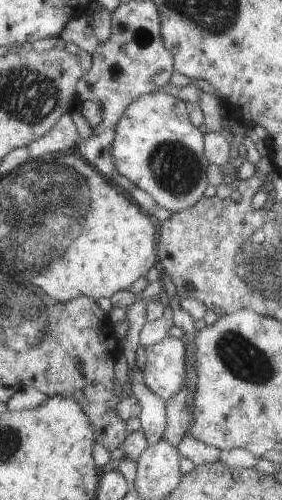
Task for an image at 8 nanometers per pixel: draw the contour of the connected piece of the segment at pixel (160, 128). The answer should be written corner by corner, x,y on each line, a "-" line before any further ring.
163,90
142,94
123,112
112,144
117,170
159,205
179,212
195,204
207,189
210,162
204,153
204,135
191,124
190,104

